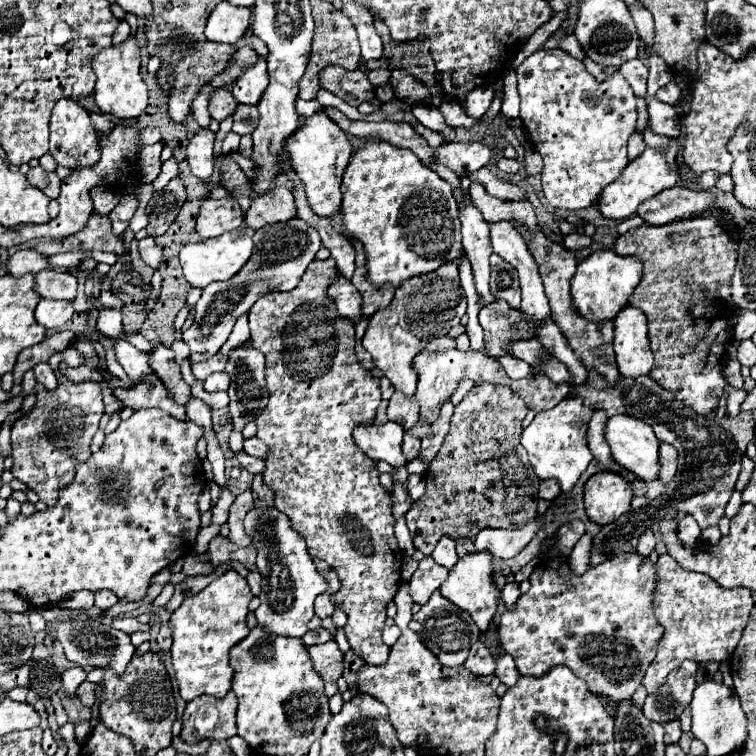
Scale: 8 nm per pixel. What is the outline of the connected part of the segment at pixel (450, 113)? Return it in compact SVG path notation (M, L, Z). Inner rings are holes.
M448 99L442 101L440 111L442 111L446 123L452 125L452 127L464 127L464 129L470 129L470 127L474 127L474 125L478 123L474 117L466 115L466 111L460 107L458 101L448 101Z

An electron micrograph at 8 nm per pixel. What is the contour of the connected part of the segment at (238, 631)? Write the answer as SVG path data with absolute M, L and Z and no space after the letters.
M226 571L212 581L204 591L188 597L170 617L174 631L172 663L176 679L180 683L180 695L184 701L192 701L200 695L212 695L222 699L230 691L234 669L230 667L230 649L240 643L248 633L246 615L252 601L250 587L236 571Z

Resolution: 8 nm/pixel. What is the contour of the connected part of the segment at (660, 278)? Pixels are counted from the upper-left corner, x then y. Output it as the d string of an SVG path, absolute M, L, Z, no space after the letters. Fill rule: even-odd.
M704 215L678 219L660 227L644 223L620 235L614 251L618 255L636 255L644 261L642 281L634 289L628 305L642 309L648 317L648 337L654 353L650 377L702 416L715 409L715 395L720 403L722 395L730 393L726 397L726 411L728 415L738 415L746 391L730 391L722 373L722 361L728 347L734 345L734 311L730 317L728 307L716 299L716 287L732 281L736 265L736 245L722 225ZM720 321L728 321L728 327L712 333L712 325Z

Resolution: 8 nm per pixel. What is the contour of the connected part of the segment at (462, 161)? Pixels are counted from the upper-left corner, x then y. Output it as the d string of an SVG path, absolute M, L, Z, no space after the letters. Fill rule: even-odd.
M446 143L436 149L436 163L454 169L458 175L464 169L476 171L488 165L492 157L494 149L484 143Z

